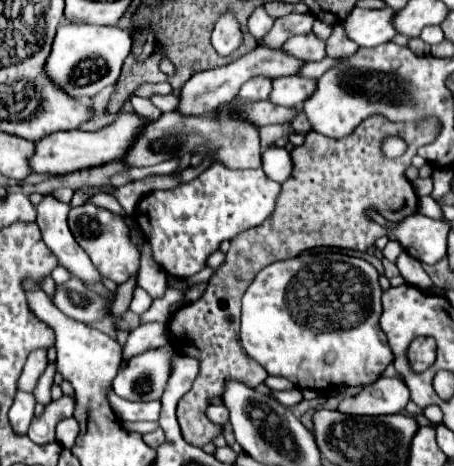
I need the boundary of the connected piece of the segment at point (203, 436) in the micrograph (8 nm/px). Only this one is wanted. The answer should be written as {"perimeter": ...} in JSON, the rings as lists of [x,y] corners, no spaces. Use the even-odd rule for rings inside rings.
{"perimeter":[[[371,116],[371,118],[363,120],[349,136],[327,138],[327,136],[323,136],[319,132],[309,132],[305,136],[305,144],[291,150],[293,174],[291,174],[289,180],[285,180],[281,184],[281,192],[279,192],[279,196],[275,200],[273,214],[263,224],[259,224],[255,228],[249,228],[247,232],[241,232],[235,238],[231,238],[227,258],[213,272],[211,280],[207,282],[207,288],[205,288],[203,296],[197,302],[191,302],[191,304],[179,308],[175,312],[175,316],[169,320],[169,340],[171,340],[171,344],[175,344],[175,350],[179,354],[185,354],[185,356],[195,356],[201,362],[201,370],[199,370],[199,376],[193,382],[193,388],[177,404],[177,420],[179,420],[183,438],[191,446],[203,448],[205,444],[213,442],[215,436],[223,434],[223,426],[211,422],[207,418],[205,410],[211,404],[211,398],[223,396],[223,392],[225,392],[223,388],[227,386],[229,380],[239,380],[239,382],[247,384],[249,388],[257,388],[267,378],[267,372],[261,368],[261,364],[257,364],[255,360],[251,360],[247,356],[247,352],[243,350],[241,340],[239,340],[241,298],[243,298],[245,290],[249,288],[249,284],[253,282],[253,278],[265,266],[269,266],[269,264],[273,264],[277,260],[295,258],[303,250],[317,248],[317,246],[351,248],[351,250],[361,250],[361,252],[369,250],[375,244],[377,238],[387,236],[385,226],[369,222],[365,218],[365,210],[369,206],[375,206],[387,222],[401,222],[407,216],[413,216],[417,212],[419,200],[417,200],[417,194],[415,194],[411,182],[405,178],[405,170],[411,166],[411,158],[415,156],[417,148],[421,148],[423,144],[429,144],[431,140],[435,140],[435,124],[391,124],[389,120],[383,120],[383,116]],[[387,134],[395,134],[395,136],[403,138],[407,142],[407,146],[409,146],[407,152],[401,158],[397,158],[395,162],[385,162],[383,156],[381,156],[381,140]]]}

